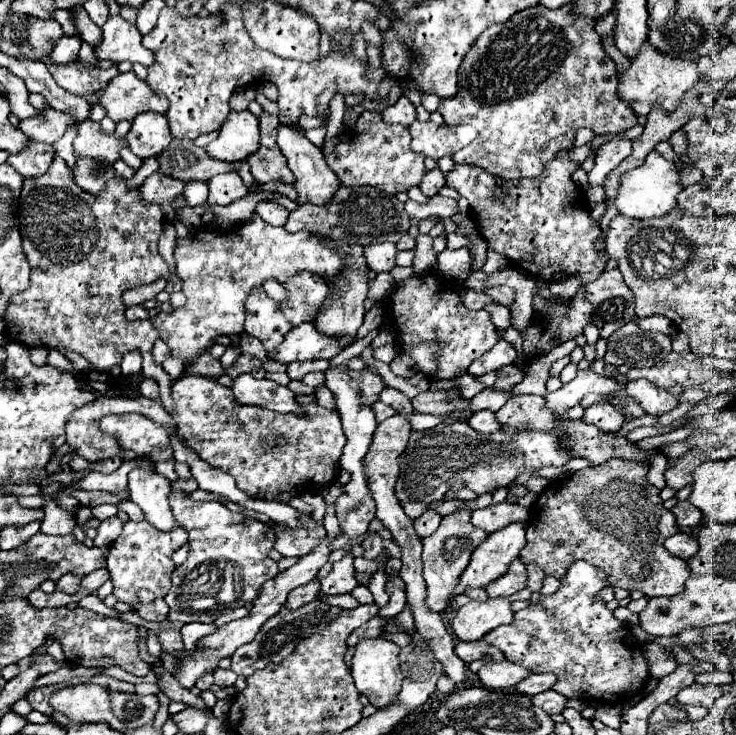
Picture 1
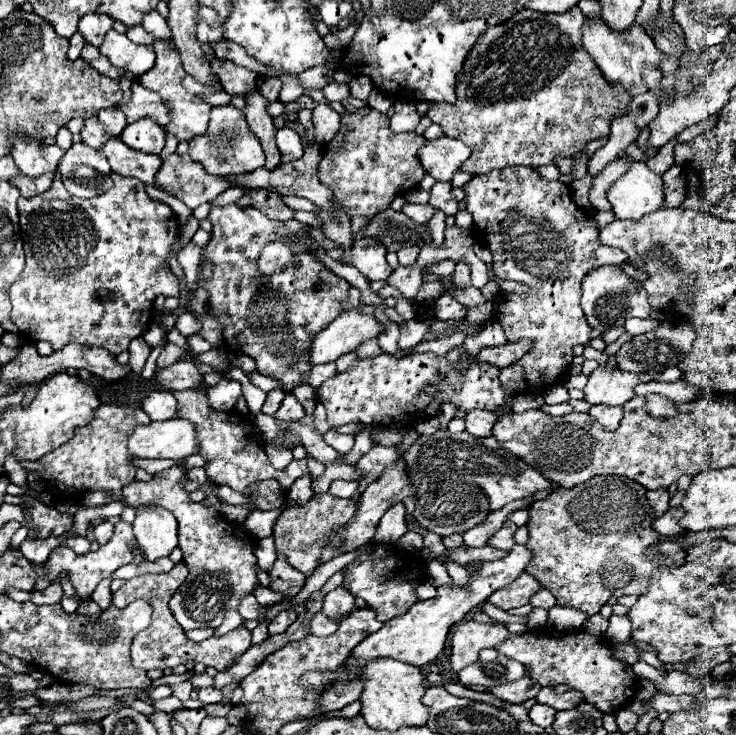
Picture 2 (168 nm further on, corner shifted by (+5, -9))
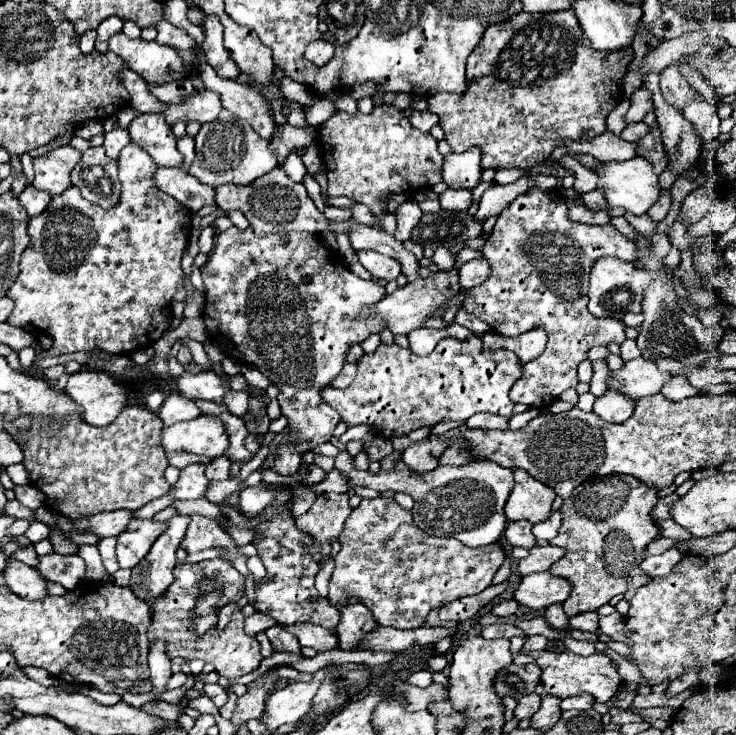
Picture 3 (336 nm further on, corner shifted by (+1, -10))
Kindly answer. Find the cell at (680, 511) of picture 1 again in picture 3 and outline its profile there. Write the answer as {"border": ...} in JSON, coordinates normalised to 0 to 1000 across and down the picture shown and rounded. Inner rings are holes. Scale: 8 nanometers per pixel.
{"border":[[[913,671],[913,673],[902,676],[902,679],[897,679],[897,682],[891,684],[889,695],[886,695],[886,703],[894,706],[894,709],[910,706],[910,690],[913,690],[913,684],[918,684],[918,682],[921,682],[921,673],[918,673],[918,671]]]}

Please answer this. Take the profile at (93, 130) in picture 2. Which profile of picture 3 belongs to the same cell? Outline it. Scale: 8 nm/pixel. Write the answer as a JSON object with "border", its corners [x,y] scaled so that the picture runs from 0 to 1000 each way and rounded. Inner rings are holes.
{"border":[[[158,173],[158,176],[141,181],[141,195],[139,195],[139,200],[144,203],[144,211],[147,211],[147,214],[160,216],[166,200],[174,197],[174,195],[177,195],[177,184],[174,184],[174,178]]]}

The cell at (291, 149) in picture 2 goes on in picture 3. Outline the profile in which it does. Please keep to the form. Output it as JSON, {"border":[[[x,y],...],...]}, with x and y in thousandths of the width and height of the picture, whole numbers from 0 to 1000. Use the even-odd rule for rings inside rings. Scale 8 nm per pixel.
{"border":[[[397,203],[397,205],[389,211],[389,216],[386,216],[386,222],[383,222],[380,227],[386,230],[386,235],[389,235],[397,246],[410,249],[413,238],[416,238],[416,227],[413,227],[413,222],[410,222],[410,214],[408,214],[405,203]]]}

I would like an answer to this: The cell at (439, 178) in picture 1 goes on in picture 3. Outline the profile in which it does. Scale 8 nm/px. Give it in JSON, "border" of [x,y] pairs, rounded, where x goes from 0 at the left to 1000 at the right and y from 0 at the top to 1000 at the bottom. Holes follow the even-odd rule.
{"border":[[[606,257],[598,265],[598,279],[606,287],[636,287],[641,279],[641,260],[639,257]]]}

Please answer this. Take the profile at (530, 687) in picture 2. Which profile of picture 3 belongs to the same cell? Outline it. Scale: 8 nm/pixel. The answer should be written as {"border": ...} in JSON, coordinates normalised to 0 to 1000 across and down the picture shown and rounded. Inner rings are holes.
{"border":[[[717,943],[717,946],[707,948],[707,951],[704,951],[704,959],[701,959],[701,965],[698,965],[698,976],[701,976],[701,978],[723,976],[723,973],[731,967],[734,954],[736,954],[736,951],[734,951],[731,943]]]}

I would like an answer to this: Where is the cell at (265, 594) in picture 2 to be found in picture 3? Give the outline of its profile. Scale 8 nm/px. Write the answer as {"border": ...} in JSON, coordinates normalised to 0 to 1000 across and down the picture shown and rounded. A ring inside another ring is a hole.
{"border":[[[337,758],[337,774],[340,774],[342,785],[345,785],[345,793],[351,793],[361,782],[361,774],[351,758]]]}

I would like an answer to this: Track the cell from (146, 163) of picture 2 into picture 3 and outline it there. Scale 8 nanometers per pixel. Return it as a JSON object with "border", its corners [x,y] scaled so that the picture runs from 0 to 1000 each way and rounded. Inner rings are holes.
{"border":[[[212,227],[207,246],[217,260],[234,265],[261,290],[272,287],[277,279],[291,279],[291,257],[239,227]]]}

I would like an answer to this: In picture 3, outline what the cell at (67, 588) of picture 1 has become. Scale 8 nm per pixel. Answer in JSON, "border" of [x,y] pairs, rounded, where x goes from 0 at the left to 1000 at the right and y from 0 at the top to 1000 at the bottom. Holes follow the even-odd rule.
{"border":[[[22,761],[11,766],[11,777],[5,777],[8,796],[38,818],[60,818],[65,812],[65,788],[52,777],[43,774]]]}

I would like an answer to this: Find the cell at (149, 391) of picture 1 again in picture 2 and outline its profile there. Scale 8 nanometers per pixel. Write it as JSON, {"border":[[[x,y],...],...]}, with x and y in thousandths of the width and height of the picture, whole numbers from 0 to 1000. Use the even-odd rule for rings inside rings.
{"border":[[[215,531],[207,533],[196,547],[193,547],[196,561],[201,561],[201,566],[207,571],[231,571],[231,569],[242,569],[242,547],[236,541],[234,533],[228,531]]]}

